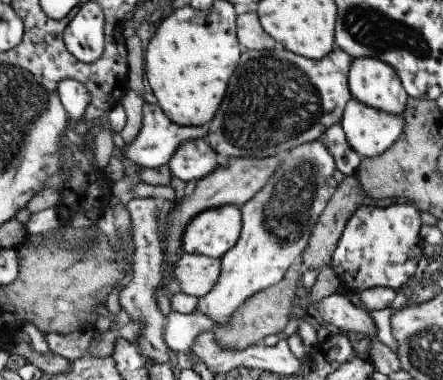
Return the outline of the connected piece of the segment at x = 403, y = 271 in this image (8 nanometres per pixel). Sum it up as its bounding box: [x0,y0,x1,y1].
[330,204,423,291]

